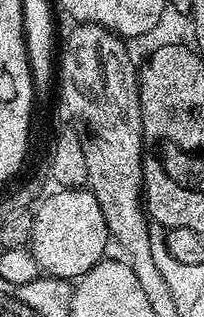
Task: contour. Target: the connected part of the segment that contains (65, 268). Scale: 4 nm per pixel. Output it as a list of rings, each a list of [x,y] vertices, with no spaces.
[[[86,187],[59,188],[52,196],[45,196],[34,209],[35,221],[31,224],[29,241],[31,253],[33,258],[37,258],[37,266],[44,277],[68,282],[78,281],[79,277],[84,276],[108,255],[109,233],[105,217],[97,198]]]

